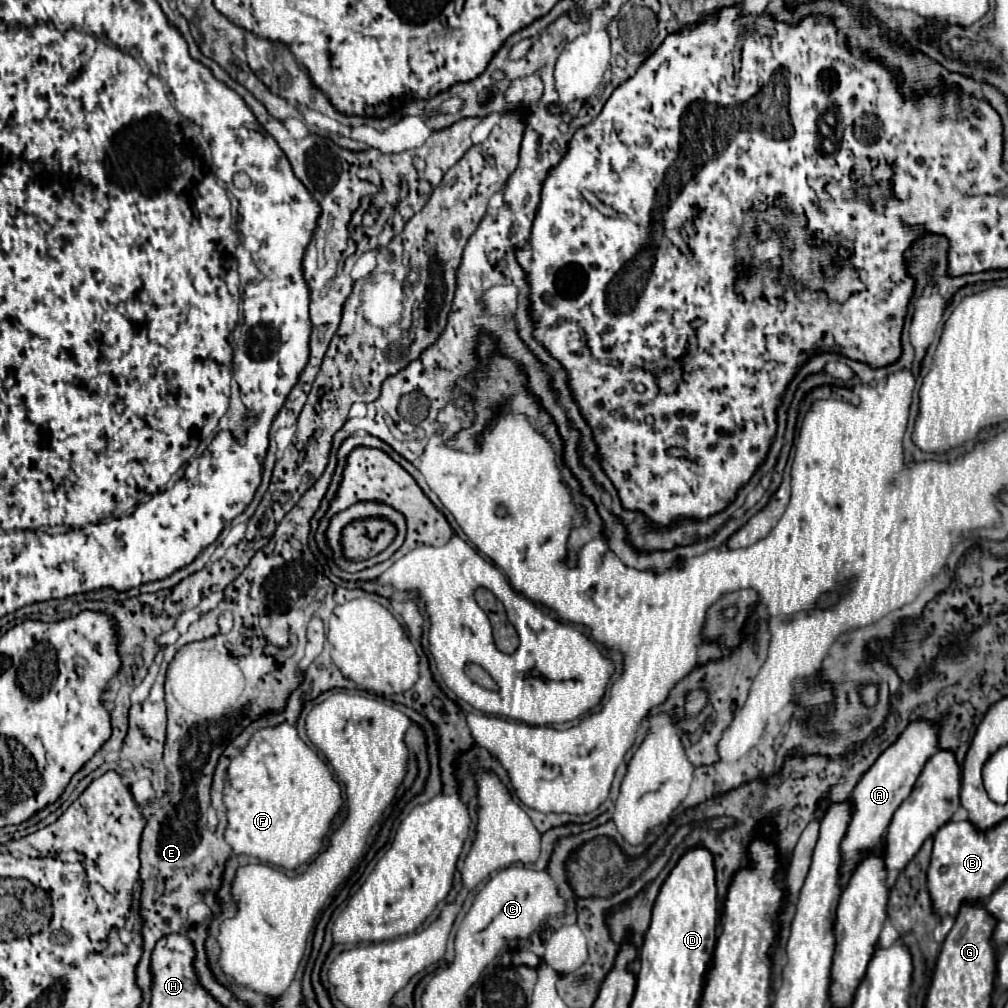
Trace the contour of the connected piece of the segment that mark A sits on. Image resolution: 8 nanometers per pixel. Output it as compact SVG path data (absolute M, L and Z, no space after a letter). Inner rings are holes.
M928 719L912 721L898 739L880 753L880 757L874 761L874 765L860 777L858 785L854 787L850 799L854 803L852 821L848 825L848 833L842 839L842 873L850 873L850 867L858 863L858 855L866 851L866 847L874 847L878 839L884 837L886 827L894 815L894 811L900 807L900 803L910 795L918 775L922 773L926 761L938 751L938 723Z

